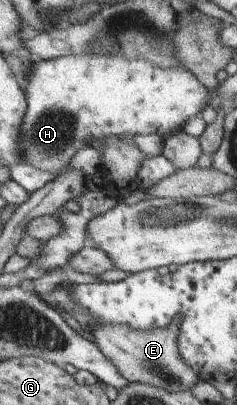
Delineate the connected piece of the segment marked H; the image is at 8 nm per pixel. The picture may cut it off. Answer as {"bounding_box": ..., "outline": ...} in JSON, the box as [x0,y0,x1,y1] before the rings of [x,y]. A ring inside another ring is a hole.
{"bounding_box":[18,54,208,173],"outline":[[[73,54],[66,55],[64,58],[55,58],[48,60],[32,60],[30,64],[30,70],[23,72],[23,78],[27,81],[26,86],[22,90],[24,98],[26,98],[26,112],[22,116],[22,122],[20,122],[20,134],[18,134],[18,150],[22,150],[22,164],[30,164],[30,166],[36,166],[40,170],[46,170],[46,172],[57,173],[62,168],[66,168],[66,164],[72,160],[72,156],[82,150],[82,148],[88,147],[88,142],[92,140],[98,140],[98,138],[108,138],[113,136],[132,136],[135,134],[158,134],[162,139],[168,134],[178,131],[178,128],[182,128],[188,118],[196,117],[200,115],[200,112],[206,106],[208,102],[208,89],[202,86],[196,76],[190,73],[185,68],[158,68],[158,66],[152,66],[150,62],[146,60],[140,60],[140,58],[134,60],[126,60],[126,58],[120,58],[120,56],[108,56],[108,54]]]}

